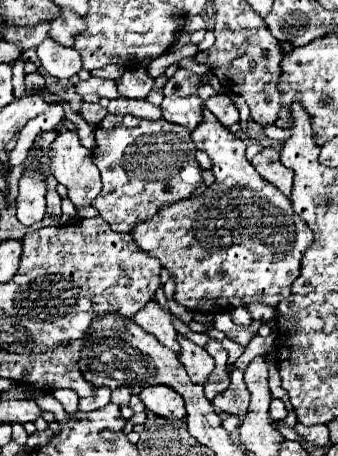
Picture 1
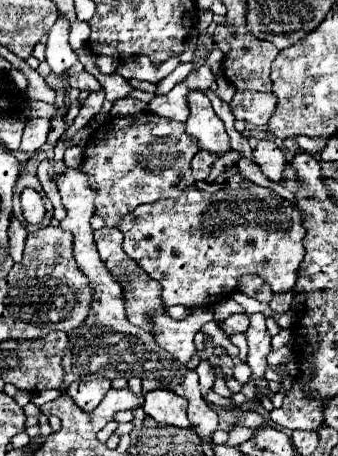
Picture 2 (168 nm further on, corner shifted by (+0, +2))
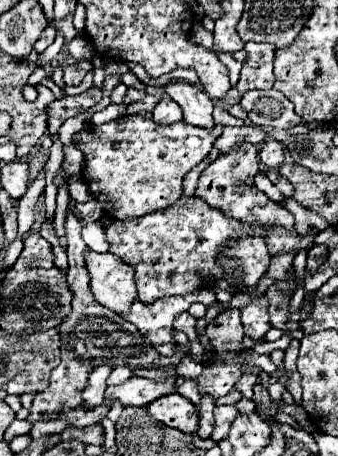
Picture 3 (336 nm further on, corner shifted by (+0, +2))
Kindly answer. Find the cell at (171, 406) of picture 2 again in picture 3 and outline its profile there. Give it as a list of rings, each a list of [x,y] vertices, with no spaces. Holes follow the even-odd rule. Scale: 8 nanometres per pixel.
[[[170,393],[152,401],[148,405],[148,413],[160,423],[184,433],[196,433],[198,429],[198,411],[194,403],[178,393]]]

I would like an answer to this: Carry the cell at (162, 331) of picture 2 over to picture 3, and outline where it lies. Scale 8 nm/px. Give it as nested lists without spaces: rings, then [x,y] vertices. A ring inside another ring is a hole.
[[[202,289],[192,293],[186,293],[184,297],[162,297],[154,305],[144,305],[138,299],[132,303],[128,313],[120,313],[126,321],[134,323],[136,329],[148,337],[152,347],[160,353],[170,357],[174,353],[174,317],[186,311],[193,303],[202,303],[209,307],[216,301],[215,293],[209,289]]]

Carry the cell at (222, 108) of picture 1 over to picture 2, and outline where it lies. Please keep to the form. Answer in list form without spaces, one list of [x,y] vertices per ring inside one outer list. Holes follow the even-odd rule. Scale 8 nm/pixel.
[[[236,91],[234,99],[230,101],[230,111],[234,119],[244,119],[252,125],[266,125],[268,117],[276,107],[276,97],[272,93],[258,93],[258,91]]]

